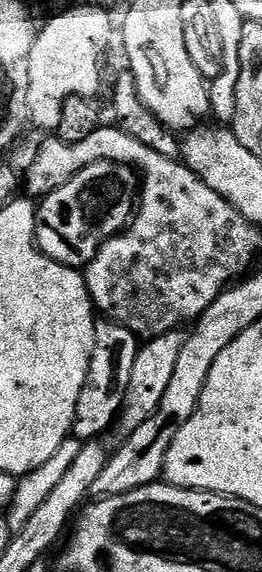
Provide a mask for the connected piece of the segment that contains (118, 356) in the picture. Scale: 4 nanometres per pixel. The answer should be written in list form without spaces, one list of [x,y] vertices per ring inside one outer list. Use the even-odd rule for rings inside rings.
[[[96,321],[89,376],[85,376],[85,388],[81,388],[81,396],[77,396],[77,412],[71,425],[71,434],[80,442],[102,439],[102,434],[114,427],[115,417],[121,412],[121,404],[125,404],[125,388],[129,388],[129,375],[133,373],[133,360],[137,360],[140,345],[140,339],[129,332],[129,328],[116,322]]]

